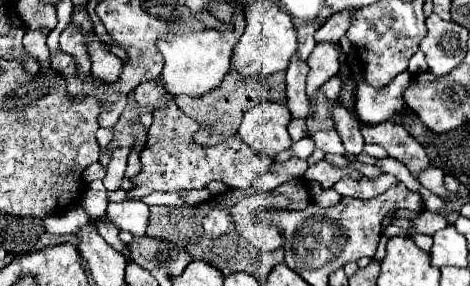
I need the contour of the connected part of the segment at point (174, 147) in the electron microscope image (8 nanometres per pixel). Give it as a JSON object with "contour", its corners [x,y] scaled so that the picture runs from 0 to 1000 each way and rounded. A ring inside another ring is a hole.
{"contour":[[[370,350],[349,378],[328,385],[328,427],[315,455],[315,497],[298,531],[298,608],[285,622],[285,657],[272,692],[302,699],[323,664],[374,671],[400,657],[434,657],[451,629],[472,629],[489,657],[528,657],[540,622],[562,594],[557,545],[519,503],[502,469],[464,497],[460,510],[426,510],[413,497],[413,420],[400,413]]]}

